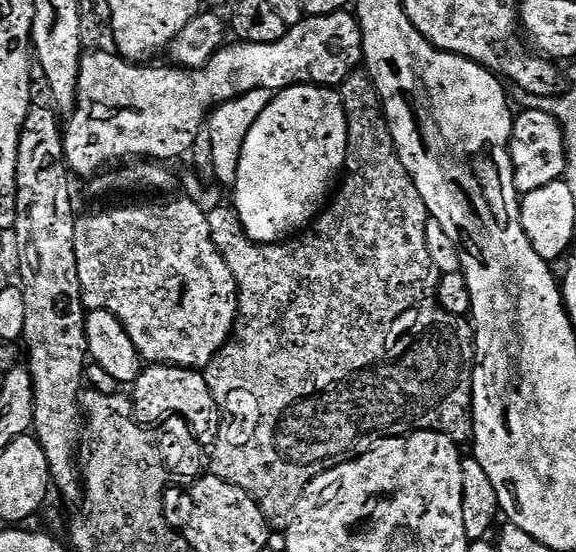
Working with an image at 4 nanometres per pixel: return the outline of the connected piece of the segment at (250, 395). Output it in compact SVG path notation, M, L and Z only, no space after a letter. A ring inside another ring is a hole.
M356 69L352 71L349 77L345 77L345 81L338 88L339 95L343 99L343 108L347 114L347 155L346 165L344 167L343 178L339 187L340 193L334 196L329 208L326 208L314 222L314 225L301 234L290 238L282 243L254 243L252 239L245 233L245 229L241 225L241 221L237 217L234 206L210 208L207 211L207 220L209 221L209 233L213 245L217 245L217 249L221 253L221 257L225 257L225 261L229 265L229 269L233 273L233 277L239 286L239 315L235 318L235 330L230 340L223 346L222 349L213 357L211 364L206 367L205 374L207 376L207 384L209 389L215 395L215 403L219 406L220 412L226 418L219 424L219 438L215 441L215 446L209 455L209 471L218 479L229 481L229 485L237 485L241 489L245 489L245 493L249 493L249 497L253 497L257 501L257 505L261 509L261 513L265 513L268 524L275 529L285 529L291 524L291 518L295 516L295 506L301 501L301 497L305 493L305 489L312 481L315 480L321 473L325 473L329 469L333 469L340 461L346 460L348 457L354 457L366 450L369 445L374 445L380 439L394 439L397 435L409 435L413 431L440 431L443 435L450 435L455 440L456 444L463 445L463 442L470 440L475 433L473 425L473 417L471 416L471 394L473 393L473 373L475 372L475 329L474 326L464 316L453 315L449 313L440 304L439 301L439 285L441 273L437 269L437 265L433 263L433 257L429 255L427 247L427 222L430 219L425 201L421 198L421 193L413 183L412 177L409 176L409 171L405 169L405 165L399 160L399 154L395 148L395 142L391 136L391 130L387 124L387 118L383 116L383 103L379 100L379 94L375 88L374 81L367 74L366 70Z

